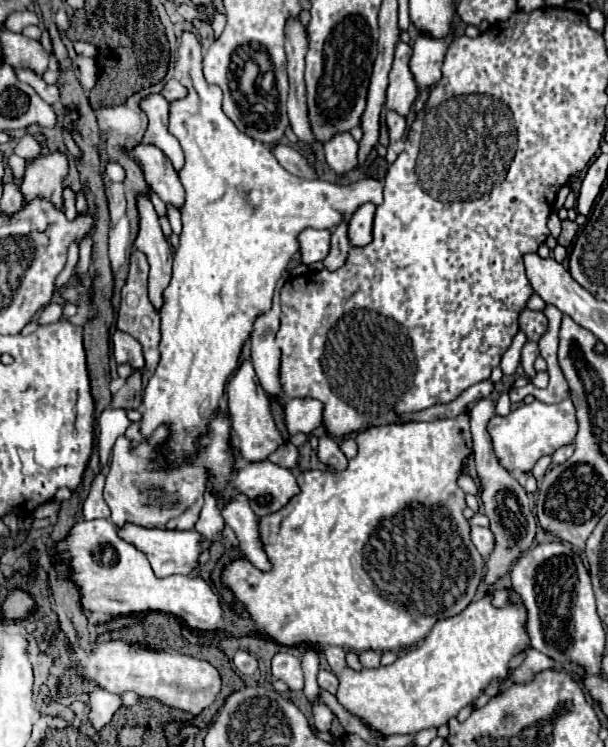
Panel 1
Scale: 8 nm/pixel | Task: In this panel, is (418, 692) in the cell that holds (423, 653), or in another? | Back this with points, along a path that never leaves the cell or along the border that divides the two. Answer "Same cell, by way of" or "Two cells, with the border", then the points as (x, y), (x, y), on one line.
Same cell, by way of (420, 673)

